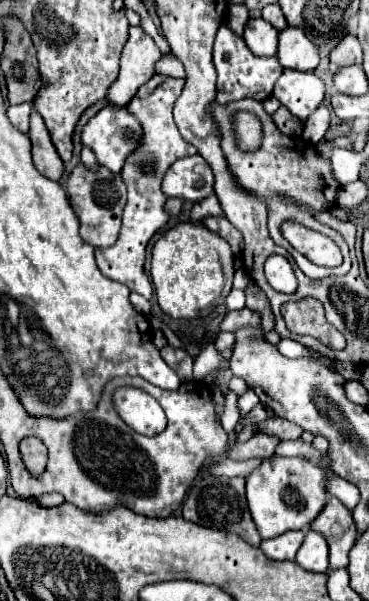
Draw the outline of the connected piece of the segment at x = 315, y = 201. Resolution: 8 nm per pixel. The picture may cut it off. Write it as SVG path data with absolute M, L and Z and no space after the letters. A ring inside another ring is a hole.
M240 99L240 101L234 101L230 105L214 103L212 115L216 117L216 121L220 125L222 151L226 155L226 159L228 159L230 171L234 173L236 181L240 183L240 187L244 187L246 191L254 193L256 197L264 197L266 203L268 203L268 231L270 231L270 237L274 239L274 243L289 251L298 267L310 279L318 280L332 275L342 276L348 273L352 262L347 243L337 231L321 224L314 218L314 214L317 212L328 211L334 205L334 199L336 199L338 181L332 177L330 161L322 159L318 155L316 147L312 147L304 139L296 139L296 147L294 147L292 139L278 139L278 129L272 123L272 117L262 109L262 103L256 101L256 99ZM236 111L252 111L252 113L258 115L258 119L262 123L262 131L264 131L264 141L260 143L260 147L256 151L240 151L236 147L236 141L232 141L232 115ZM298 205L310 205L314 212L305 212ZM287 220L299 222L307 228L330 237L338 245L346 260L343 260L341 266L335 268L320 267L310 262L300 252L292 249L290 243L284 239L284 235L280 235L280 223L284 223Z

